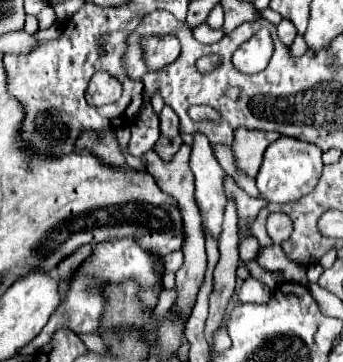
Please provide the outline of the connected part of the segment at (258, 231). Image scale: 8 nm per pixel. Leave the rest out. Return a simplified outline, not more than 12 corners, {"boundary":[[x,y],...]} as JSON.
{"boundary":[[270,209],[258,213],[250,227],[252,235],[262,247],[272,245],[264,227]]}

